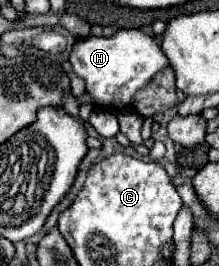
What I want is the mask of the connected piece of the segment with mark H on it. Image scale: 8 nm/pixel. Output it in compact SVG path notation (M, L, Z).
M121 29L111 37L87 37L73 45L69 63L73 71L85 81L87 93L95 105L123 109L133 103L137 91L145 89L149 81L167 69L169 61L159 45L161 41L153 33L141 29Z

